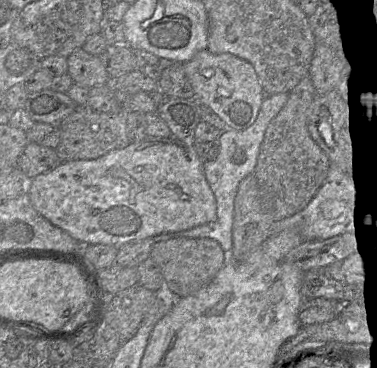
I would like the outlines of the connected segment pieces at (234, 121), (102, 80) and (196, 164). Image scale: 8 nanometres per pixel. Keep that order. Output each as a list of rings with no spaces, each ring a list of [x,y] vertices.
[[[205,49],[183,66],[194,91],[194,99],[214,112],[227,129],[242,131],[255,122],[264,100],[264,90],[249,62],[229,53],[213,54]]]
[[[82,48],[75,50],[67,57],[68,74],[74,84],[93,88],[105,85],[108,75],[99,56],[94,56]]]
[[[145,137],[142,140],[129,143],[127,146],[110,151],[105,155],[88,160],[61,161],[53,169],[37,175],[28,180],[26,193],[28,194],[33,208],[52,225],[66,231],[81,245],[106,244],[120,247],[130,241],[138,241],[145,238],[160,235],[162,233],[173,233],[189,230],[194,227],[207,224],[216,219],[215,196],[204,176],[203,164],[192,147],[192,139],[179,140],[172,137]]]

